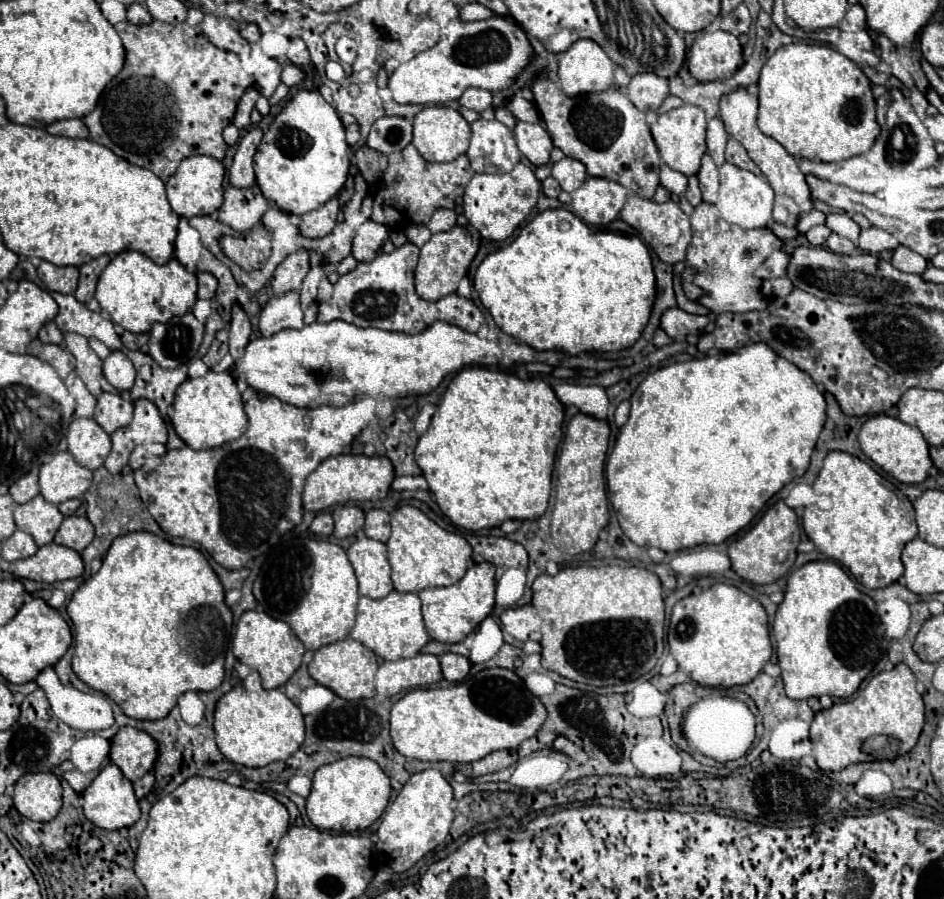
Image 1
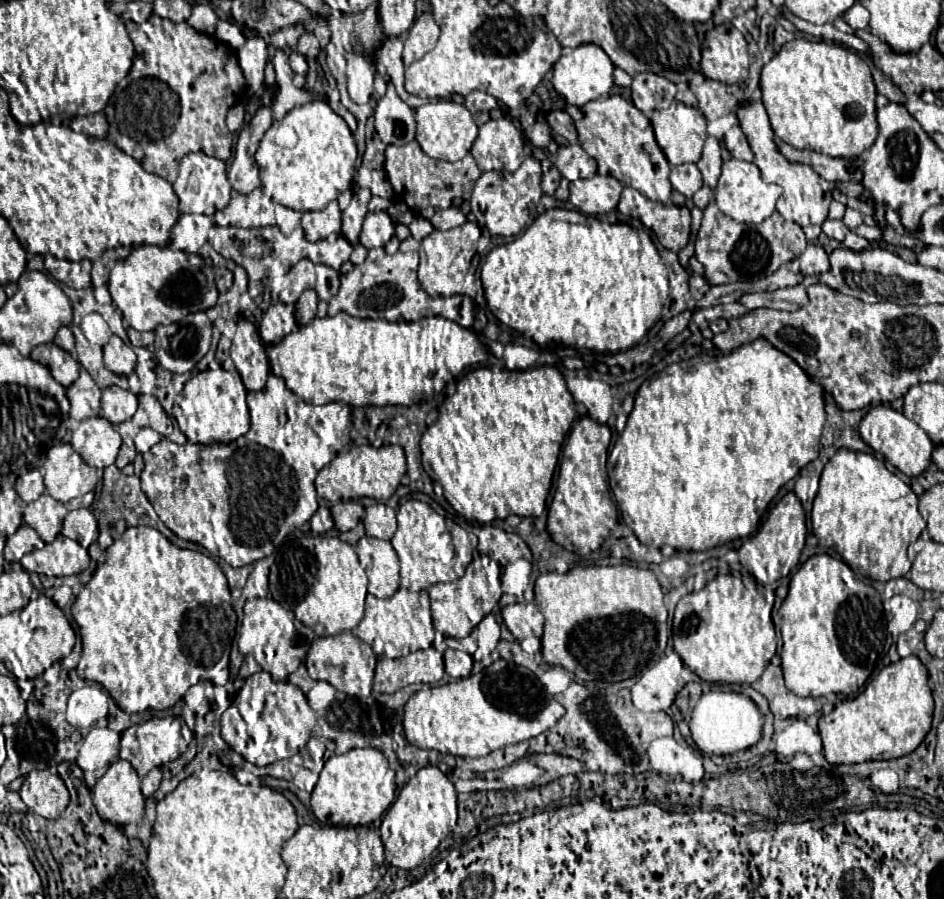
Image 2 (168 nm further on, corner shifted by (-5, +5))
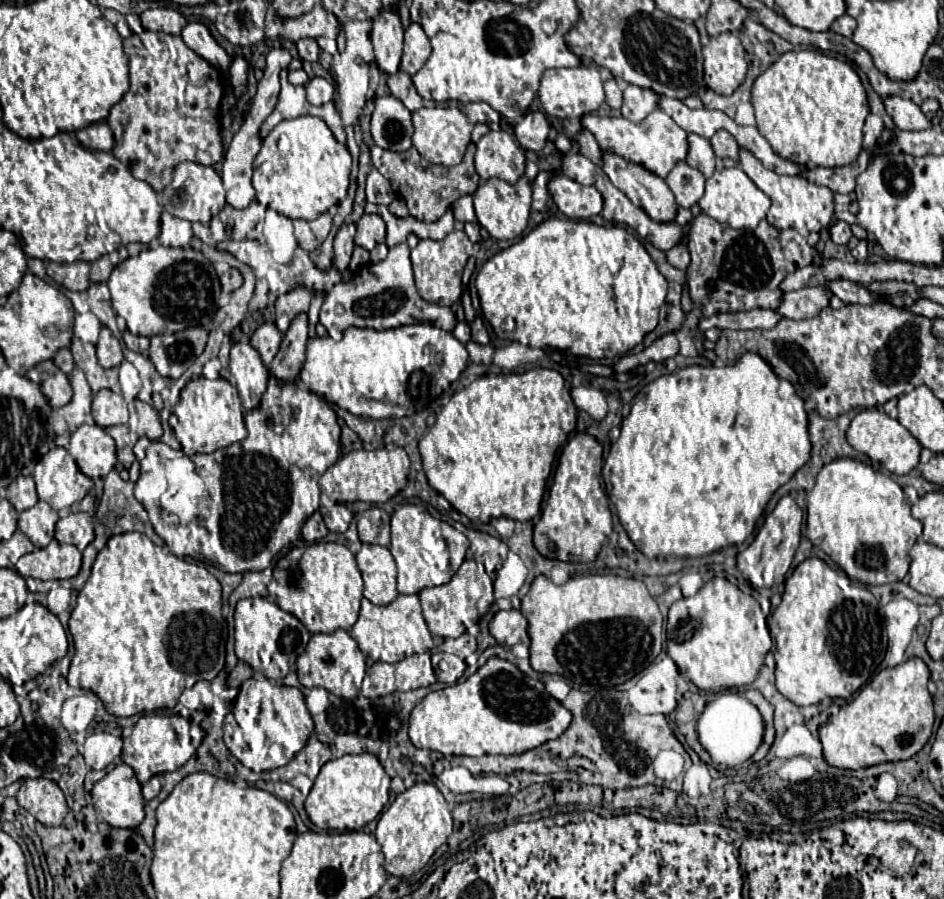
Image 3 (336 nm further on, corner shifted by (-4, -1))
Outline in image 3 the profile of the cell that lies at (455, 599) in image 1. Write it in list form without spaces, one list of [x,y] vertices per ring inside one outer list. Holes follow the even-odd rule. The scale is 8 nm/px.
[[[466,558],[462,562],[462,566],[458,568],[458,572],[452,576],[450,582],[442,584],[442,586],[432,586],[432,588],[424,588],[418,596],[420,596],[420,604],[422,604],[422,614],[426,620],[426,626],[432,634],[436,636],[444,636],[444,638],[458,638],[460,634],[466,632],[468,624],[476,624],[480,618],[480,610],[478,610],[478,600],[474,598],[474,594],[470,596],[470,582],[476,578],[476,562],[472,558]]]

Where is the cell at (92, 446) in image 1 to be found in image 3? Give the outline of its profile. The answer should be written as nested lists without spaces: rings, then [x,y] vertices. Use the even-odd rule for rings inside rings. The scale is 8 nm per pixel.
[[[80,426],[70,438],[68,452],[92,480],[106,476],[116,464],[116,444],[100,426]]]

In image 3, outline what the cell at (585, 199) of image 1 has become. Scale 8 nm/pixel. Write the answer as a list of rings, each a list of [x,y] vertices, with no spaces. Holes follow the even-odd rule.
[[[564,172],[552,174],[546,188],[558,210],[568,218],[590,218],[602,210],[600,192],[594,186],[582,186],[576,180],[570,180]]]

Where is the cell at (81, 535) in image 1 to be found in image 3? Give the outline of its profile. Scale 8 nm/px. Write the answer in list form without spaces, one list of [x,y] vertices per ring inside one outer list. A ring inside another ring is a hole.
[[[86,512],[68,514],[56,522],[56,540],[74,544],[78,550],[84,550],[94,540],[92,516]]]

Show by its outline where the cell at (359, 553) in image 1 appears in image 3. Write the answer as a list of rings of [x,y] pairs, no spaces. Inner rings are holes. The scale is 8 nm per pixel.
[[[362,544],[356,560],[364,580],[364,598],[378,606],[396,600],[396,568],[390,550],[376,544]]]

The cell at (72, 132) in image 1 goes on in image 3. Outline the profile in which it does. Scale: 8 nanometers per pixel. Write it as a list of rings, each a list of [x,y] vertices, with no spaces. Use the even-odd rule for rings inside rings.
[[[98,122],[98,124],[90,124],[82,130],[76,132],[76,138],[80,140],[82,146],[90,148],[90,150],[104,150],[110,152],[114,146],[114,136],[110,132],[110,126],[106,122]]]

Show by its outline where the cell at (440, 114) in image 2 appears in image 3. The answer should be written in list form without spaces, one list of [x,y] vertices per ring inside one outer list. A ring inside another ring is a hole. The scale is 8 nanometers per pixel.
[[[422,106],[420,110],[412,112],[412,122],[414,122],[412,144],[420,152],[422,158],[426,158],[432,164],[442,164],[442,166],[456,166],[462,162],[466,146],[470,144],[472,124],[458,108],[440,108],[440,106],[426,108],[426,106]]]

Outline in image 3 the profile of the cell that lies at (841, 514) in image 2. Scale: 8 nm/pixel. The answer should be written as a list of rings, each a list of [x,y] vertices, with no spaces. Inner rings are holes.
[[[838,458],[826,464],[806,496],[806,538],[826,552],[852,582],[888,584],[908,574],[908,552],[922,534],[922,522],[910,514],[902,488],[872,466]]]

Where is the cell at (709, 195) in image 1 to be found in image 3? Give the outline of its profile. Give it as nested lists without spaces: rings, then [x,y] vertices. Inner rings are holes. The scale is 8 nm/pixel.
[[[690,132],[688,134],[686,164],[692,168],[698,168],[706,178],[710,178],[714,172],[714,162],[716,162],[716,156],[712,150],[712,144],[706,138]]]

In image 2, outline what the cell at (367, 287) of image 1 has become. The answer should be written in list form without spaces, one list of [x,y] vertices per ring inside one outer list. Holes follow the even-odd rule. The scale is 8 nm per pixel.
[[[413,238],[401,242],[399,252],[389,256],[385,248],[369,250],[363,264],[355,266],[349,274],[341,276],[341,288],[337,296],[329,300],[329,314],[347,312],[357,318],[383,318],[389,322],[413,322],[425,316],[445,316],[457,326],[471,328],[475,320],[475,304],[467,296],[447,296],[447,298],[431,298],[419,284],[417,278],[419,264],[419,246]]]

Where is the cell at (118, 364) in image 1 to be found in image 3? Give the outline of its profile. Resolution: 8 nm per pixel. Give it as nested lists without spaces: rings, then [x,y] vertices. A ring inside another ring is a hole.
[[[102,326],[102,330],[100,330],[96,352],[98,352],[98,362],[102,364],[102,368],[120,366],[120,362],[124,360],[120,342],[114,338],[114,334],[106,326]]]

